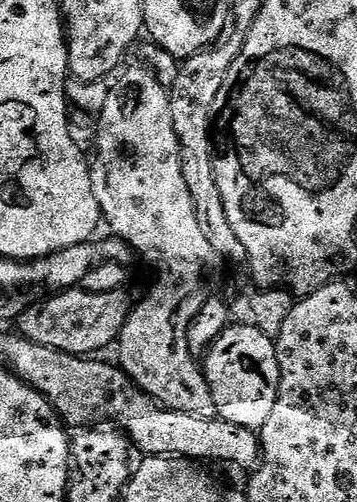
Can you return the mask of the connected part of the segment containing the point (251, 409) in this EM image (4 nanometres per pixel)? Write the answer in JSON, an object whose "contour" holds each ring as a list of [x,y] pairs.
{"contour":[[[252,324],[230,325],[204,355],[203,373],[215,400],[216,417],[254,432],[267,424],[267,416],[271,416],[271,408],[275,408],[281,379],[274,339],[263,336]]]}

